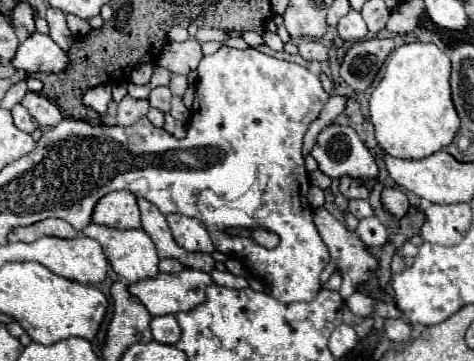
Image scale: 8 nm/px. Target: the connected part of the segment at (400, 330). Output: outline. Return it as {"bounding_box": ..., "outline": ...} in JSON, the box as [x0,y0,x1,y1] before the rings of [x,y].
{"bounding_box":[384,318,410,342],"outline":[[[386,318],[384,330],[386,330],[386,336],[396,342],[404,342],[410,338],[410,324],[404,322],[402,318]]]}

